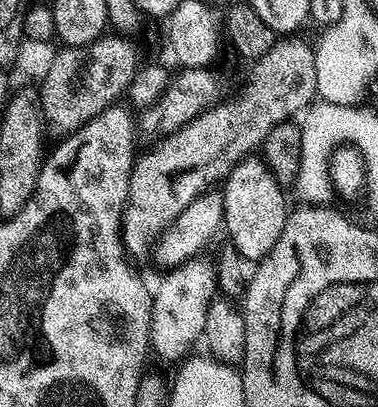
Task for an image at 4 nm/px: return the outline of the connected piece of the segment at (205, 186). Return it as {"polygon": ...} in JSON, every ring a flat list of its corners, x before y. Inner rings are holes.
{"polygon":[[298,39,275,40,273,47,264,51,264,55,260,55,260,59,249,66,250,86,246,89,246,97,240,98,239,101,228,99,204,111,179,129,159,136,159,141,151,149,146,149,143,153,141,150,135,156,126,207,122,210,121,239,127,258,149,258,164,230,174,222,176,215,180,215,180,211,184,211,184,207,188,207,188,203,192,203,192,199,225,182,232,167,236,167,255,151,261,150,264,139,268,131,272,131,272,127,276,127,282,121,291,120,295,116,293,113,301,114,315,100,317,87,314,49,302,41,294,40]]}

